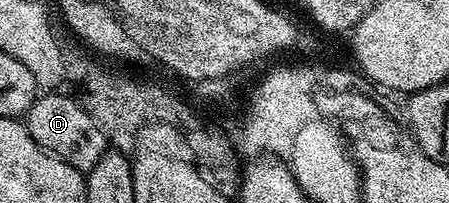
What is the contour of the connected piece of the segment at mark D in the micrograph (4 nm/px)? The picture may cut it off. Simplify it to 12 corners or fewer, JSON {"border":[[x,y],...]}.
{"border":[[40,94],[25,122],[37,145],[89,172],[107,134],[78,98]]}

